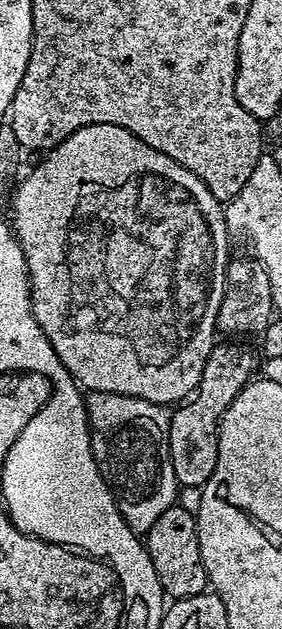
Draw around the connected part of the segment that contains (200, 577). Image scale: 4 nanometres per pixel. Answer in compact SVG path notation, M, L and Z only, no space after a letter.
M179 504L162 511L162 515L154 519L154 527L148 529L146 544L150 563L154 563L154 571L158 574L158 583L164 589L165 598L193 597L209 588L202 551L198 547L195 513L184 510Z

